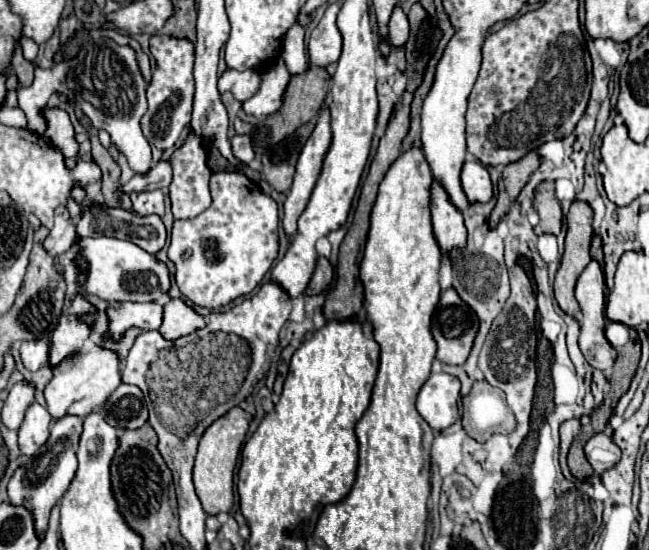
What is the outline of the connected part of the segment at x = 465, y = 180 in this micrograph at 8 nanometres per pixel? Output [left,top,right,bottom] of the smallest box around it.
[461,159,493,203]

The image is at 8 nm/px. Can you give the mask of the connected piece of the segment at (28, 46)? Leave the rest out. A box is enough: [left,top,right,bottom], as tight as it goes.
[19,37,39,61]

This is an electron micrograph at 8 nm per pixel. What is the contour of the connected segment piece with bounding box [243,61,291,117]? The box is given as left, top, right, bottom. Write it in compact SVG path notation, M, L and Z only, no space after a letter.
M277 61L269 73L261 75L261 85L257 93L243 101L243 111L251 117L261 117L261 115L271 115L281 107L285 87L289 83L289 71L285 69L283 61Z

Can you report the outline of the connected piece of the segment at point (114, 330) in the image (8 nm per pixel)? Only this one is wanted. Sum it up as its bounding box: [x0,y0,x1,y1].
[105,301,163,341]

